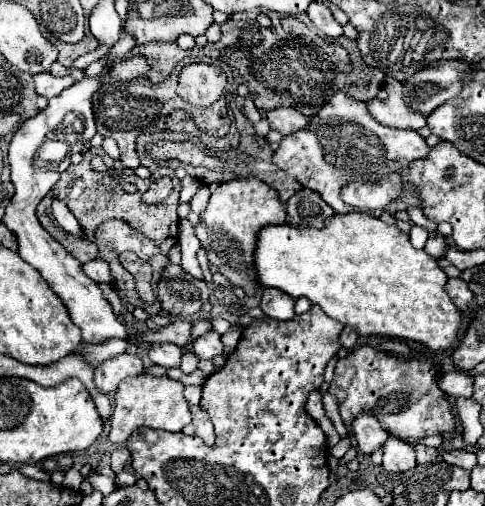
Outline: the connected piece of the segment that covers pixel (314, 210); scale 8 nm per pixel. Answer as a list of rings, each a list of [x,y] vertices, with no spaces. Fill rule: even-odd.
[[[302,189],[286,203],[288,223],[290,225],[310,225],[310,227],[324,227],[324,219],[334,215],[334,209],[322,201],[316,191]]]

